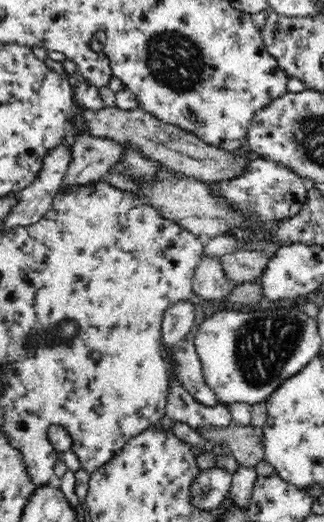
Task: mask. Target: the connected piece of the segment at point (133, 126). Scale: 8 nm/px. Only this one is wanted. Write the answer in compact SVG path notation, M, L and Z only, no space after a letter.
M117 106L105 107L103 110L96 111L85 108L85 112L77 121L77 124L82 119L88 121L89 131L95 137L105 137L116 143L130 140L136 148L142 150L149 158L160 160L172 172L200 180L205 184L213 182L217 184L222 179L235 177L245 164L246 158L234 156L229 151L221 151L209 146L193 133L163 123L141 106L131 110L123 110Z

